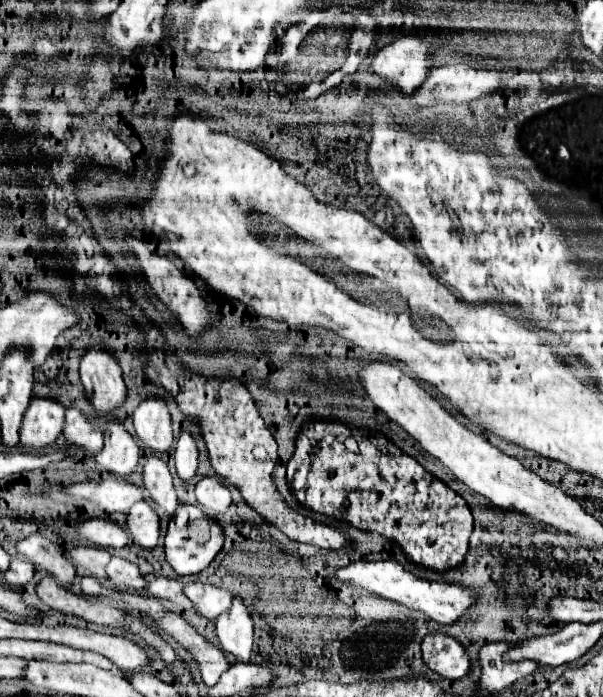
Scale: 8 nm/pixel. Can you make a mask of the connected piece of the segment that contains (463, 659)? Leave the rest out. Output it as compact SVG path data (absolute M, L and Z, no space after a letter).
M434 632L422 642L424 664L442 678L456 680L470 670L470 658L466 650L448 634Z

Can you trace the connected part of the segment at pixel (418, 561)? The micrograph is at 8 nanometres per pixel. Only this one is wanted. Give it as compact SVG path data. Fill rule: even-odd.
M312 420L298 434L294 456L290 458L286 468L286 480L292 494L298 498L300 504L304 496L304 506L312 512L334 516L362 532L380 534L396 542L396 546L412 564L424 566L438 574L448 572L464 562L464 556L468 554L468 540L472 534L472 514L466 500L450 490L446 484L442 484L436 476L426 472L412 456L398 450L384 436L366 436L362 434L362 430L350 430L336 422Z

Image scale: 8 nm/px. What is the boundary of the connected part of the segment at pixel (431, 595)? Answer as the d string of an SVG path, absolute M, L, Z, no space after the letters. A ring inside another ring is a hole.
M396 560L350 562L344 568L336 568L334 578L336 578L336 582L354 584L354 586L364 588L364 590L368 590L372 594L378 594L378 596L382 596L386 600L392 600L392 602L404 604L404 606L408 606L412 610L424 612L428 618L432 618L432 620L436 620L440 624L456 622L458 618L464 616L466 608L476 602L476 592L474 590L462 588L462 586L456 586L456 584L446 584L446 582L436 582L436 580L430 582L430 580L418 578L412 572L404 570L402 564L398 564Z

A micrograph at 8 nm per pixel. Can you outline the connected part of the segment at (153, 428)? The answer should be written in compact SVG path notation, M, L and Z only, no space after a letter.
M144 400L134 412L134 428L136 436L152 452L168 452L172 448L170 412L162 400Z

